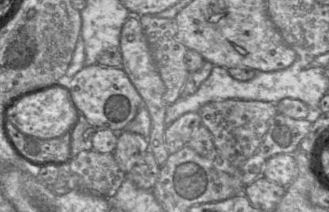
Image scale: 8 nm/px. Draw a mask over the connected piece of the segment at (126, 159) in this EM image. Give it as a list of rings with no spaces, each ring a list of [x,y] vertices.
[[[124,130],[118,135],[113,156],[119,168],[127,174],[147,151],[148,140],[146,137]]]

